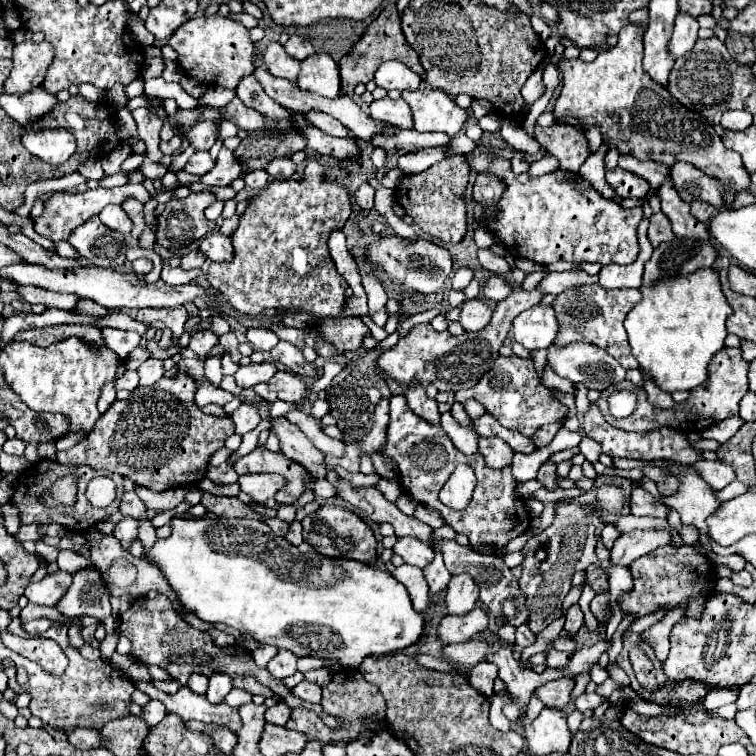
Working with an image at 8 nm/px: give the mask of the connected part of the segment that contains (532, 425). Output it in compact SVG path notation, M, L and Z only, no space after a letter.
M517 355L497 357L493 369L487 371L475 387L455 393L455 401L459 403L465 403L469 399L479 401L503 427L515 429L527 437L531 437L545 423L555 423L567 415L567 407L551 399L551 391L541 383L533 363Z

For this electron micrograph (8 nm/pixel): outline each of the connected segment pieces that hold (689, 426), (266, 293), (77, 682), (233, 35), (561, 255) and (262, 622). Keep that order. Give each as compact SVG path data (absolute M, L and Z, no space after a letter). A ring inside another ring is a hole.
M723 347L723 349L715 355L715 361L711 361L711 373L709 373L707 381L705 381L703 385L699 385L699 389L693 389L691 395L689 395L689 399L683 401L683 403L677 403L675 409L655 409L655 407L647 401L647 395L643 393L643 389L635 387L635 385L628 380L611 385L611 387L605 389L605 391L601 393L601 399L597 401L597 405L601 407L605 419L607 419L613 427L619 427L619 429L625 429L625 431L651 431L651 429L659 429L659 427L673 427L673 429L679 429L679 431L683 431L683 433L691 430L692 432L701 432L713 423L717 423L717 421L723 421L723 419L727 419L727 417L731 417L731 415L737 415L739 401L741 401L741 397L749 391L747 373L749 373L749 363L743 359L741 349ZM620 390L630 390L637 395L637 409L635 409L635 413L629 415L627 419L615 419L615 417L609 413L609 407L607 407L609 395Z
M307 167L307 173L301 181L283 179L271 181L267 189L253 195L239 217L239 227L231 235L231 245L235 255L229 263L211 263L207 271L209 285L223 295L223 299L239 313L245 315L259 315L267 307L299 307L301 311L315 313L323 317L319 323L319 331L323 337L337 347L339 353L357 351L361 347L363 337L369 333L367 325L359 317L345 317L339 319L345 307L345 279L337 273L333 259L327 251L327 239L333 229L341 229L351 215L351 201L347 189L337 183L329 183L321 175L321 167Z
M51 627L47 630L46 637L55 639L57 645L63 649L63 653L67 655L69 659L69 667L67 671L63 673L61 679L55 679L55 677L49 677L47 673L43 673L39 667L37 669L29 669L29 675L31 675L31 683L27 687L31 689L21 689L21 685L15 683L15 669L9 671L9 687L15 691L15 693L29 693L31 695L31 711L33 715L41 717L45 721L45 725L49 727L57 727L57 729L77 729L77 727L87 727L87 729L101 729L107 721L111 719L117 719L117 717L123 717L129 713L127 709L127 703L129 703L129 697L133 693L133 683L121 673L121 671L115 671L111 667L111 663L107 661L89 661L89 659L83 659L79 655L77 649L73 649L69 645L69 639L67 639L67 627Z
M195 17L181 25L167 41L177 51L177 63L187 77L193 77L209 87L235 89L239 79L251 75L253 69L253 41L249 39L247 29L231 21L229 17Z
M477 149L463 157L475 173L489 173L505 181L505 191L493 205L493 213L487 215L487 207L473 199L469 201L469 207L477 221L487 217L485 229L489 229L513 257L531 259L539 265L557 261L629 265L637 259L637 225L643 219L641 207L623 209L617 201L601 197L579 173L557 169L541 177L533 177L531 173L515 175L511 161L497 157L495 153Z
M173 517L169 521L171 525L171 535L161 539L157 537L155 545L151 549L143 551L143 557L159 567L159 571L165 575L167 583L175 591L183 613L197 615L205 623L223 623L227 627L233 627L241 631L243 635L249 635L261 645L275 645L279 649L291 651L295 657L323 657L323 659L339 659L343 667L357 667L365 657L369 655L383 655L383 653L393 653L399 651L411 643L415 643L423 631L423 617L413 609L409 593L403 583L399 583L389 571L373 569L365 563L359 561L349 561L349 559L333 559L325 557L321 553L299 553L295 545L291 545L283 537L275 537L273 531L269 529L267 523L259 519L225 519L225 517L201 517L201 519L187 519L187 517Z

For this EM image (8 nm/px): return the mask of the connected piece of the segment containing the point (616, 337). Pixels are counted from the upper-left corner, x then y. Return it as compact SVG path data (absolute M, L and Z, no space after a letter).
M579 285L573 289L565 289L553 301L555 317L559 323L559 331L553 343L557 347L565 347L575 341L593 343L601 349L607 349L607 353L613 355L625 369L637 369L639 365L629 349L623 321L639 301L641 301L639 289L603 289L599 285Z

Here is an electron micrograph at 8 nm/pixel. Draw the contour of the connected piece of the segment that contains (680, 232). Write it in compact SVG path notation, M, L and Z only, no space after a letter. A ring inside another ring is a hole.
M667 177L667 181L661 185L659 189L659 199L661 199L661 211L667 215L667 219L673 225L673 233L675 237L689 237L689 239L697 239L697 241L709 241L709 233L705 223L697 221L691 215L689 203L681 201L681 197L677 195L677 191L671 185L671 179Z

